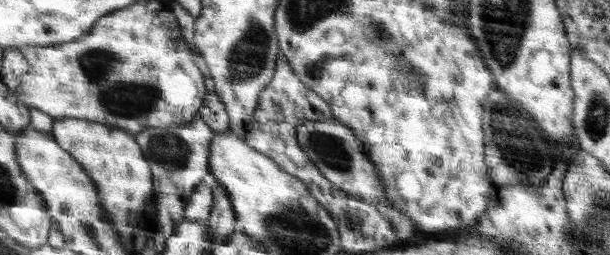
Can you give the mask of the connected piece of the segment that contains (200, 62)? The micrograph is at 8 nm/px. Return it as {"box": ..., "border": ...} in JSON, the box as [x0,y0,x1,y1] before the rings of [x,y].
{"box":[135,55,229,238],"border":[[[193,55],[195,65],[203,74],[207,88],[202,104],[198,109],[197,119],[183,126],[169,126],[166,128],[153,128],[140,131],[135,134],[135,141],[143,151],[143,157],[151,167],[153,173],[153,195],[155,199],[157,221],[160,234],[168,238],[177,233],[177,227],[184,218],[184,207],[191,193],[195,191],[199,183],[210,178],[209,168],[210,141],[214,132],[227,132],[229,127],[228,113],[225,111],[225,104],[214,91],[206,61],[198,55]]]}

